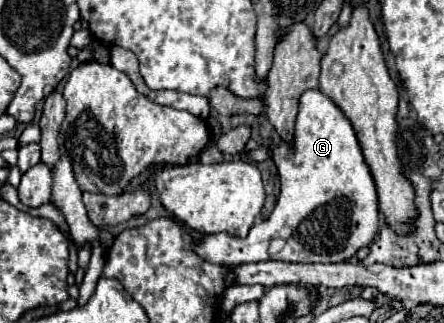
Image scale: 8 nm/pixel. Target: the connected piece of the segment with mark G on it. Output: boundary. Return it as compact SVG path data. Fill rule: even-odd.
M311 89L303 93L299 115L295 123L295 133L291 143L279 143L271 155L281 183L281 195L273 213L257 221L247 237L237 237L229 233L215 233L203 237L195 251L215 263L223 265L241 265L241 263L257 263L257 261L289 261L289 263L345 263L349 261L361 247L371 245L373 235L379 223L379 209L377 209L377 191L371 177L371 171L365 165L359 141L349 119L343 111L319 89ZM273 239L285 239L285 245L277 253L269 253Z

